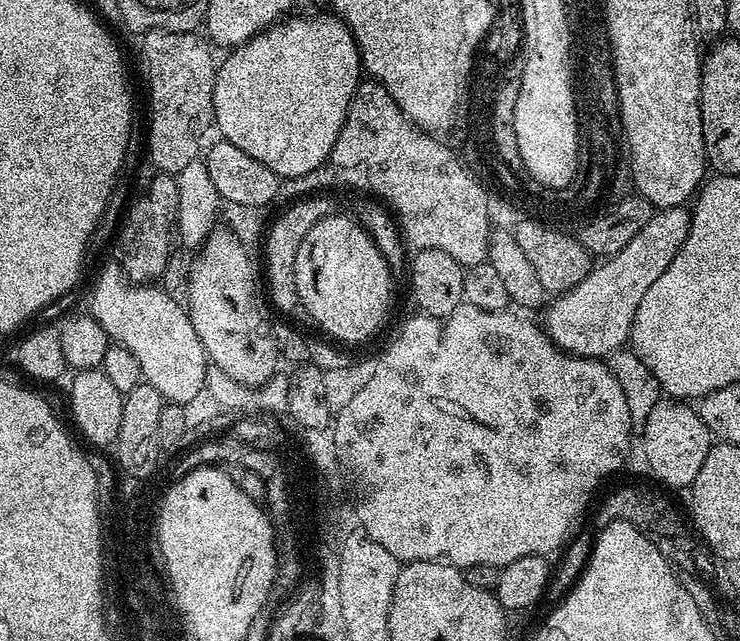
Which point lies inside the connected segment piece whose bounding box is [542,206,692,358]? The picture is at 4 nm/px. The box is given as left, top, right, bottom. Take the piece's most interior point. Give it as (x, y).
(595, 318)

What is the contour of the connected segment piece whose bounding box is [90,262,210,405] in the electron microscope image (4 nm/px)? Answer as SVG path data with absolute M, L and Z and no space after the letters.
M112 262L108 272L96 280L90 315L106 330L109 338L134 354L147 384L154 386L165 401L183 405L200 395L210 361L185 305L156 287L160 286L127 279L119 263Z

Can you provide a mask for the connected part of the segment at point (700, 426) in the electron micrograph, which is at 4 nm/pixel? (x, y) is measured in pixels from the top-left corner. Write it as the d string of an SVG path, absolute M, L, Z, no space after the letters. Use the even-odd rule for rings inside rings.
M662 398L650 410L650 418L646 418L642 429L644 435L644 460L648 468L664 484L672 488L687 489L698 478L698 470L702 470L702 462L706 462L706 454L712 448L714 437L702 422L699 411L688 404L680 404L676 398Z

